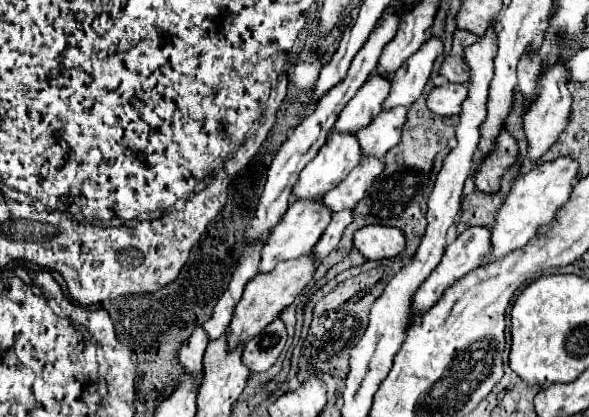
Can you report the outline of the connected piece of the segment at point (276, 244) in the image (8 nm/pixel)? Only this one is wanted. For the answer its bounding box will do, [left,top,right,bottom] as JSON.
[258,200,332,272]

